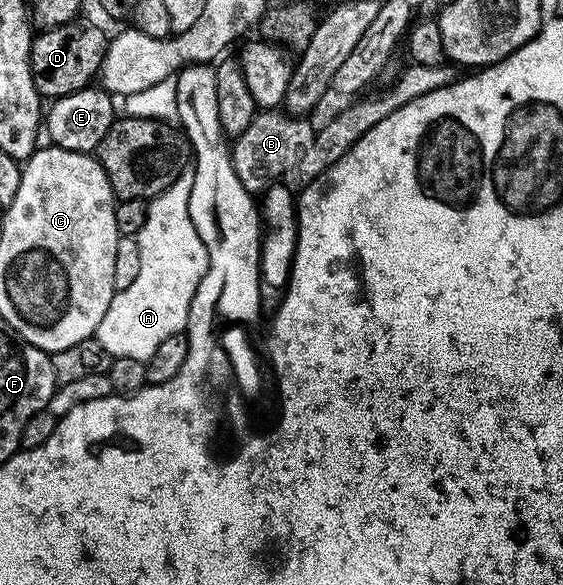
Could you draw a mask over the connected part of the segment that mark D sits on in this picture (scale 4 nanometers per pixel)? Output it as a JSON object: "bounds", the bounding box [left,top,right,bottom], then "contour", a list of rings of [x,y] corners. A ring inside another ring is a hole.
{"bounds":[31,19,109,99],"contour":[[[76,19],[52,29],[43,29],[34,34],[31,42],[31,74],[40,98],[54,99],[64,97],[78,89],[88,88],[96,80],[99,68],[103,62],[103,56],[107,50],[109,37],[108,34],[103,34],[101,26],[94,25],[91,21],[83,20]]]}

